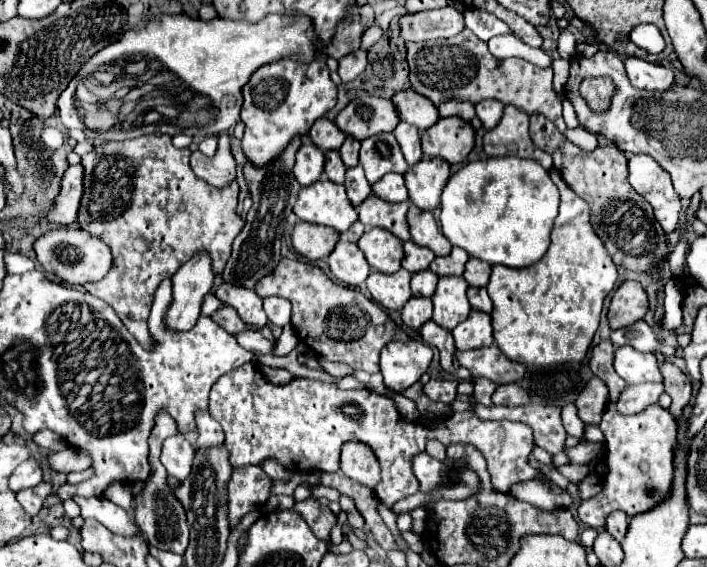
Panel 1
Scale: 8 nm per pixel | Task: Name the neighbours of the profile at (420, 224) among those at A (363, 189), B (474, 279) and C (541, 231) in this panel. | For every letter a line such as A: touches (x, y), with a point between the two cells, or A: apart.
A: apart
B: apart
C: touches (445, 236)

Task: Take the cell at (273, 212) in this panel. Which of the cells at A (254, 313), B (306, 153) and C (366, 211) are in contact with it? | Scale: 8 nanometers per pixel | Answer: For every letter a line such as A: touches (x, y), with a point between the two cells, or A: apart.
A: touches (238, 285)
B: touches (295, 162)
C: apart

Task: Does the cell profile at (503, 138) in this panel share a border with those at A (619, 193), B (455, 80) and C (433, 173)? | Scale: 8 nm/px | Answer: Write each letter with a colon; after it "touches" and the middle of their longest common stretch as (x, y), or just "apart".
A: touches (538, 146)
B: touches (518, 108)
C: apart

